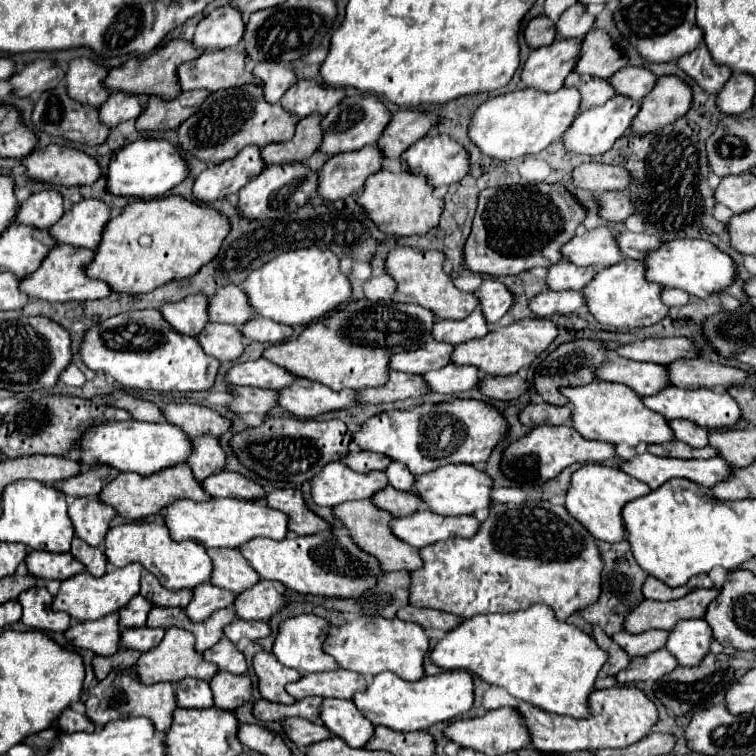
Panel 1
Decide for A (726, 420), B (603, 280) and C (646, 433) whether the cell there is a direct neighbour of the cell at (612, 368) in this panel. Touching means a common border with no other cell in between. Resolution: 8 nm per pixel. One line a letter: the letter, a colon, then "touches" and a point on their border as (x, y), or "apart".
A: touches (657, 392)
B: apart
C: touches (621, 383)

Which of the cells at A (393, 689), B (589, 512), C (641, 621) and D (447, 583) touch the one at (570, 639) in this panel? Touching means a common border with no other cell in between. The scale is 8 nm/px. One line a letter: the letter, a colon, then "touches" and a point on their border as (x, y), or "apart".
A: touches (459, 669)
B: apart
C: apart
D: touches (521, 610)

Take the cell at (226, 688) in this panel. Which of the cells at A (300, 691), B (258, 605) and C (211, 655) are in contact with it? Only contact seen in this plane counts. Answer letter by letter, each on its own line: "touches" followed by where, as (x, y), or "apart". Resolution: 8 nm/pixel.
A: apart
B: apart
C: touches (231, 673)

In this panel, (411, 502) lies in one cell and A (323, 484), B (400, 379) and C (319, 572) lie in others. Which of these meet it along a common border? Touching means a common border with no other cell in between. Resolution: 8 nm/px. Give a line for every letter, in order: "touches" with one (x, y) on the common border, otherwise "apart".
A: touches (378, 491)
B: apart
C: apart

